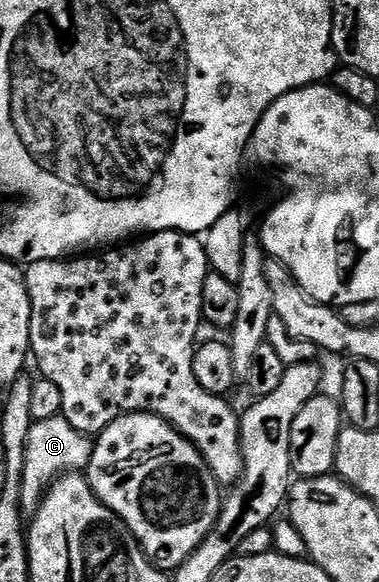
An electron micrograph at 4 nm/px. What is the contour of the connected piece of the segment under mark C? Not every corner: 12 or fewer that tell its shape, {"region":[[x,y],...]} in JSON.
{"region":[[64,416],[34,422],[22,511],[36,514],[61,475],[84,471],[90,435]]}

